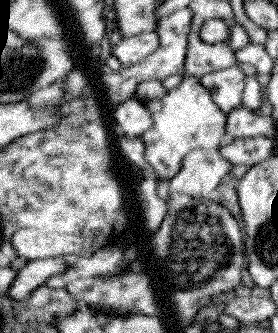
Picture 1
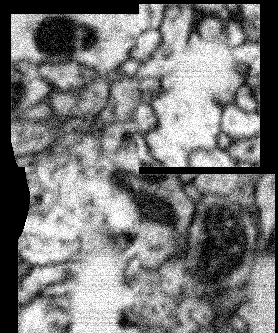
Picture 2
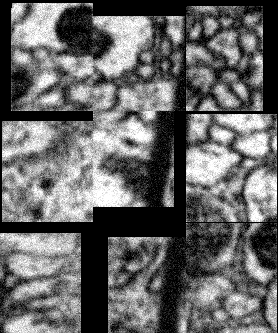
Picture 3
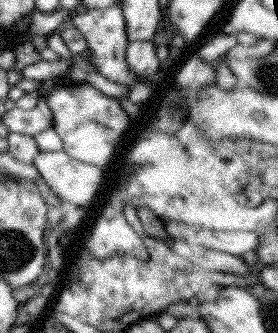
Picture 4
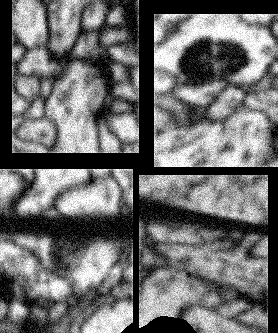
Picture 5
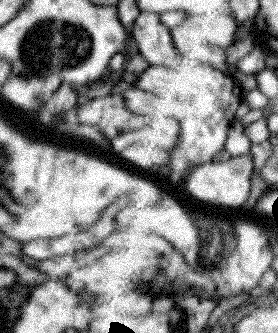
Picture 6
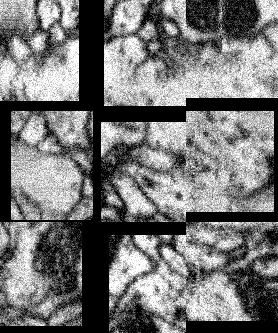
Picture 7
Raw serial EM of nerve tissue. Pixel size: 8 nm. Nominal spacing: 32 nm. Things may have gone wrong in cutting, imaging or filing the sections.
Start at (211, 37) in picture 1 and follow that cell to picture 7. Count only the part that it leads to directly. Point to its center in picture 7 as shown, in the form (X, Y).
(47, 13)

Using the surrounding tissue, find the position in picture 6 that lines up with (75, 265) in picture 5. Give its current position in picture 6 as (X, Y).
(224, 267)

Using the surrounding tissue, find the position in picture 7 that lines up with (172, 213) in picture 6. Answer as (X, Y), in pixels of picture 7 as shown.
(123, 255)

